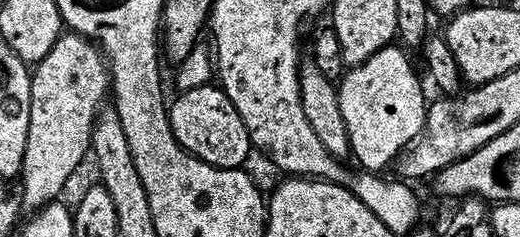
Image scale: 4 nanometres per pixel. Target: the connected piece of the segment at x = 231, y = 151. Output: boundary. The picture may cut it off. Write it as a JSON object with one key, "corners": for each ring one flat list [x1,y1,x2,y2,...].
{"corners":[[207,84,191,90,181,91,178,99,171,101,168,106,170,127,176,140,190,154,195,154,221,170,236,170,243,165,245,157,251,148,248,128,244,120,240,120,240,112,228,100,221,85]]}

